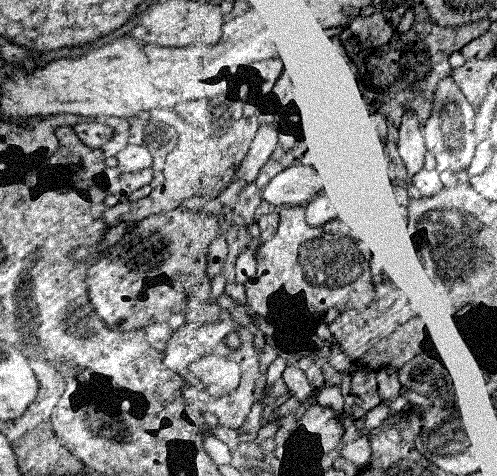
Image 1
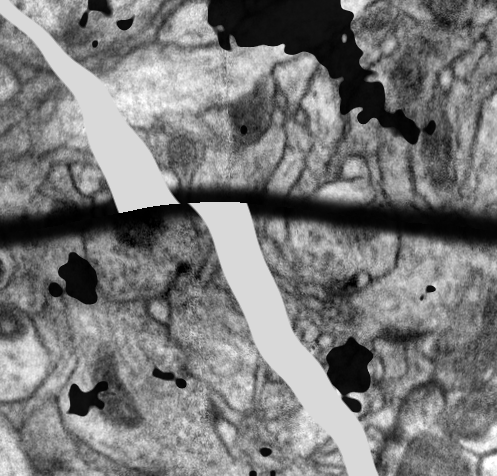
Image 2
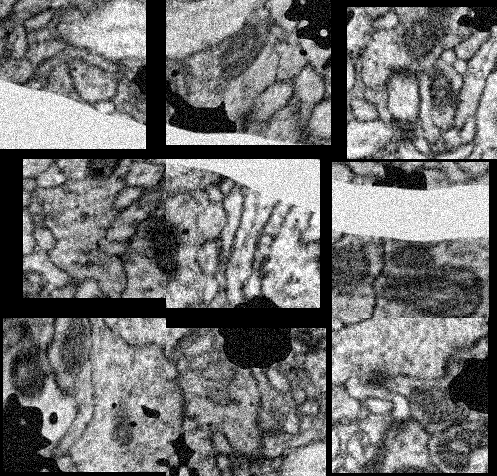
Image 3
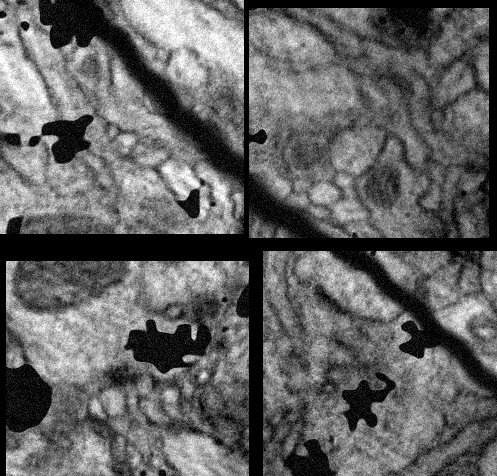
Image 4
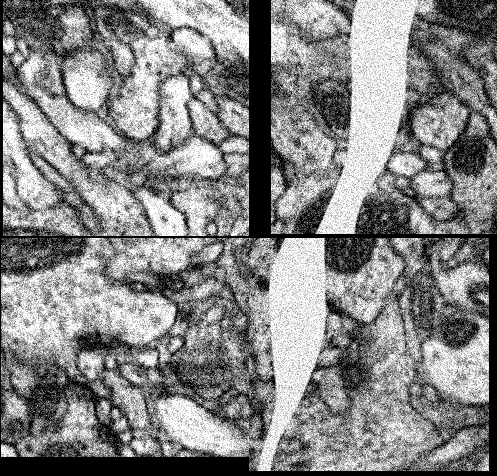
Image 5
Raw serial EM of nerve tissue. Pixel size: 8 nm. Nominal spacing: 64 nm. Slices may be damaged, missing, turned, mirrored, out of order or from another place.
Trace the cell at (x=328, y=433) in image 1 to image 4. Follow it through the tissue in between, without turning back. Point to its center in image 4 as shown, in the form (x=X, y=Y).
(x=201, y=461)

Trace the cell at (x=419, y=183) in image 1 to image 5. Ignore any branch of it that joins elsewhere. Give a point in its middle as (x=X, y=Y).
(x=103, y=159)

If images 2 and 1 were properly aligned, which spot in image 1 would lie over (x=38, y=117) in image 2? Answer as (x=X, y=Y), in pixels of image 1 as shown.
(x=29, y=87)

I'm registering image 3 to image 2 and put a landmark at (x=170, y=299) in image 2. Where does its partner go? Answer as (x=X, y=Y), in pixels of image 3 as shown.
(x=178, y=357)

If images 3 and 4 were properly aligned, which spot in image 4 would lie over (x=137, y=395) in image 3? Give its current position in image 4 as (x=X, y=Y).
(x=387, y=361)

